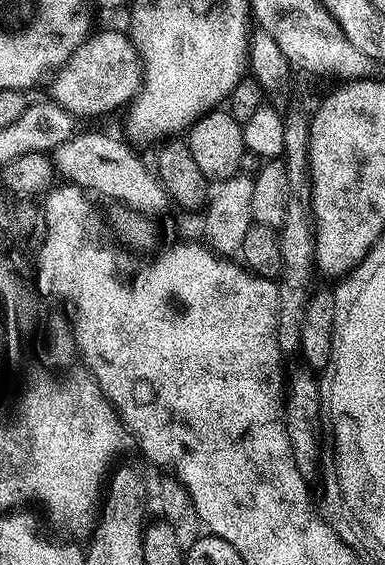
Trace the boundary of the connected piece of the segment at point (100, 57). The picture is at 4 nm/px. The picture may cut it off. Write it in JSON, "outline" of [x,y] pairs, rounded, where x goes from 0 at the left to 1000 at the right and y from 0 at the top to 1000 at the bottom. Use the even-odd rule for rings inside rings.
{"outline":[[[260,58],[221,71],[205,92],[143,138],[140,177],[200,211],[291,200],[351,173],[374,149],[374,119],[343,67],[322,58]]]}

